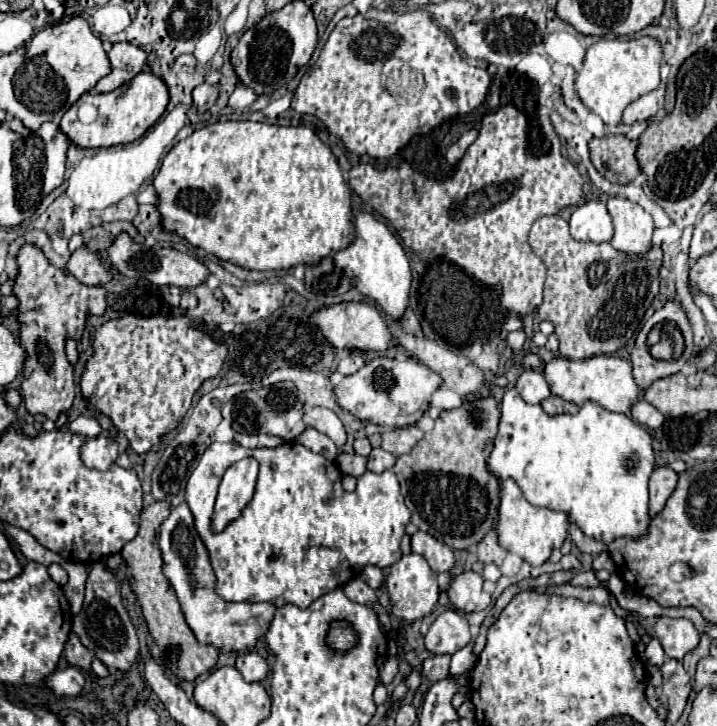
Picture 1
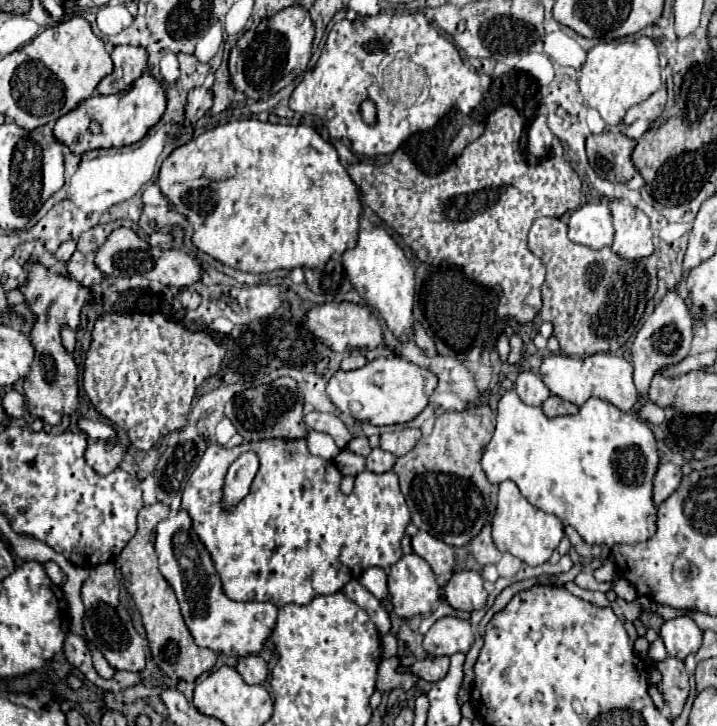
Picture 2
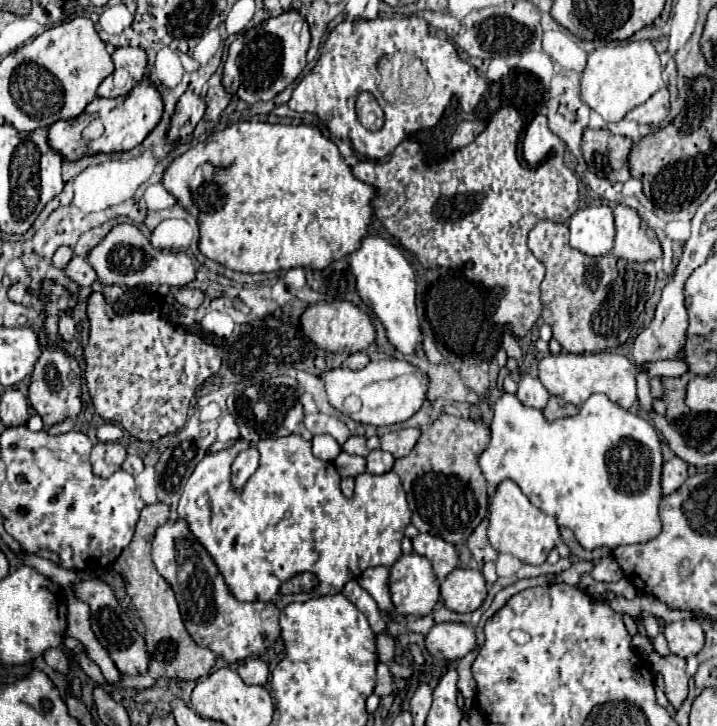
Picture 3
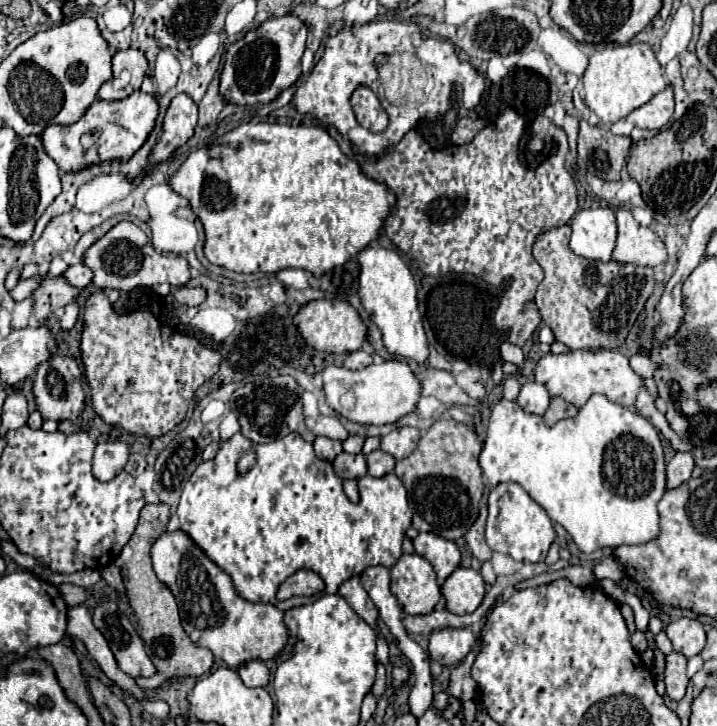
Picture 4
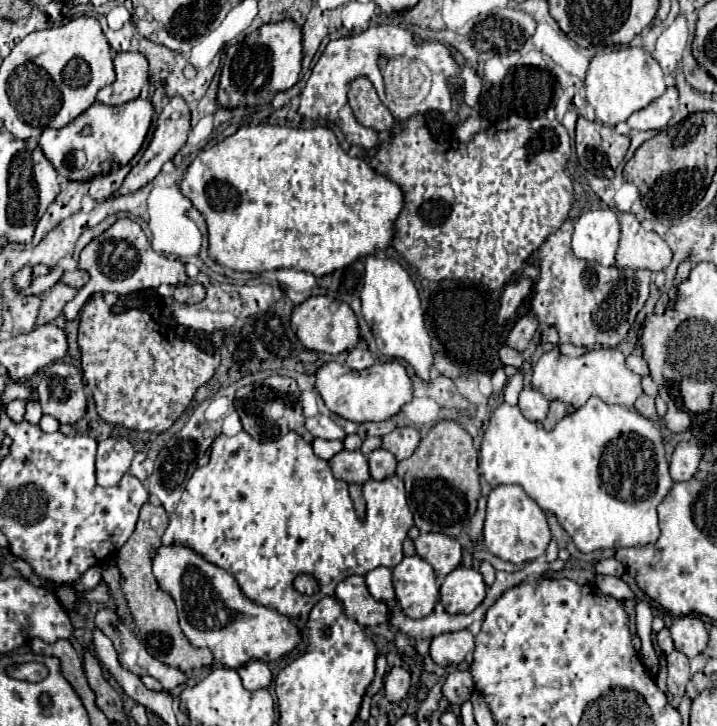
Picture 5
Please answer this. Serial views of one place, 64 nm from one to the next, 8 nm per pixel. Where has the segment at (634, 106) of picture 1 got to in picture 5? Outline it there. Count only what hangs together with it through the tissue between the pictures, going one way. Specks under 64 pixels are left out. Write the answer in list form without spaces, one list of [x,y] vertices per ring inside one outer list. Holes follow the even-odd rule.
[[[668,88],[660,98],[652,100],[646,108],[634,112],[626,122],[636,130],[660,130],[668,124],[678,108],[678,92],[676,88]]]

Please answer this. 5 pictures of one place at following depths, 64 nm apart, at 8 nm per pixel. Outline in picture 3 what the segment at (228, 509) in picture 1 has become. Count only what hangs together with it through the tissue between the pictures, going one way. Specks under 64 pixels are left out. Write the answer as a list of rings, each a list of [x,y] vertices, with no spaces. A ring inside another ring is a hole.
[[[248,448],[244,452],[240,452],[232,464],[232,488],[236,492],[244,490],[244,484],[248,482],[248,478],[256,472],[258,468],[258,450],[256,448]]]

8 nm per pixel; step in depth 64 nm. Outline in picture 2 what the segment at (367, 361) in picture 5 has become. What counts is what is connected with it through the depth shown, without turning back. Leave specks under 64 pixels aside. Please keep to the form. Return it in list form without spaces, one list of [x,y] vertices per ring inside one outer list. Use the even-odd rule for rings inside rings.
[[[354,352],[354,354],[350,354],[350,356],[346,356],[346,358],[342,360],[340,368],[342,368],[342,370],[358,370],[358,368],[362,368],[364,364],[366,364],[366,358],[364,358],[364,354],[360,354],[360,352]]]

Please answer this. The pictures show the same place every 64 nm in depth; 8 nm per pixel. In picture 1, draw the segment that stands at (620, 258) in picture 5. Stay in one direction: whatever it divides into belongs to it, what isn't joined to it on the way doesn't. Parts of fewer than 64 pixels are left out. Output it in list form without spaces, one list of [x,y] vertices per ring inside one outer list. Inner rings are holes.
[[[622,196],[608,198],[608,214],[614,220],[614,238],[610,244],[628,254],[646,254],[652,246],[652,216]]]

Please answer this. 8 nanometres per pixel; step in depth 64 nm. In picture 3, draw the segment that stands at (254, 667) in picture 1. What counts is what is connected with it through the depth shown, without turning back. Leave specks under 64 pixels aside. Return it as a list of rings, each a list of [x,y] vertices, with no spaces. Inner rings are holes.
[[[246,658],[238,664],[238,674],[246,684],[266,684],[268,680],[268,666],[262,658]]]

